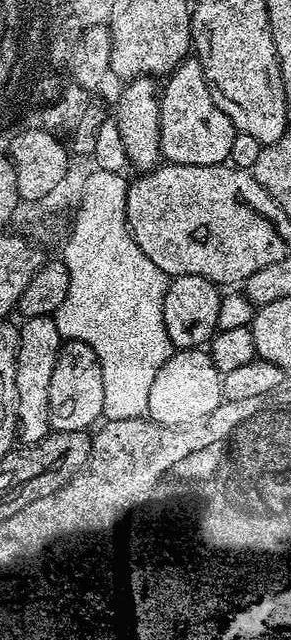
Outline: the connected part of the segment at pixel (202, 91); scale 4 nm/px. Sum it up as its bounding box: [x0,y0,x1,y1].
[158,59,236,166]

